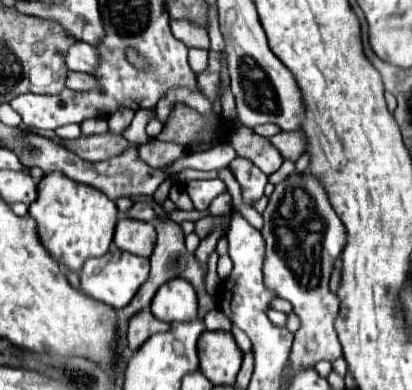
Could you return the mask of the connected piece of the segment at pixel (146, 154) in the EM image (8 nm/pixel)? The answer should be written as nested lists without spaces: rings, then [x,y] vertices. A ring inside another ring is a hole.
[[[155,138],[151,142],[139,146],[141,160],[145,160],[153,168],[169,166],[169,162],[173,162],[177,158],[183,158],[189,152],[191,150],[185,150],[185,146],[177,146],[173,142],[161,142],[161,140],[155,140]]]

